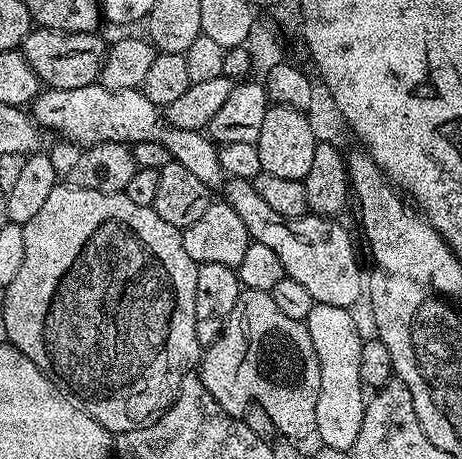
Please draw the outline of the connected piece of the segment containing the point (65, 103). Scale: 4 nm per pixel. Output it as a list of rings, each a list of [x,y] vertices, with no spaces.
[[[102,82],[77,86],[77,90],[47,88],[31,101],[29,112],[40,129],[48,128],[78,146],[105,142],[134,146],[146,140],[157,140],[161,146],[165,146],[168,157],[174,163],[185,166],[185,170],[193,170],[193,175],[201,178],[201,182],[208,184],[208,187],[215,188],[219,182],[222,183],[218,147],[210,135],[171,127],[161,115],[161,109],[149,102],[149,98],[145,98],[138,88],[109,90]]]

